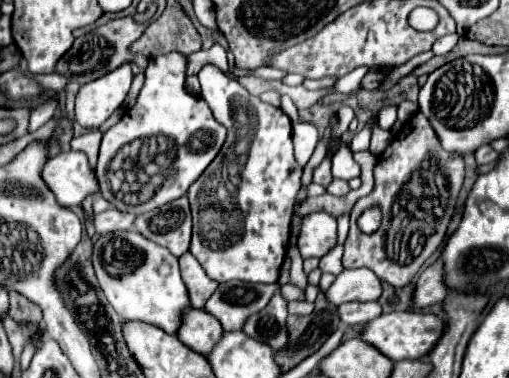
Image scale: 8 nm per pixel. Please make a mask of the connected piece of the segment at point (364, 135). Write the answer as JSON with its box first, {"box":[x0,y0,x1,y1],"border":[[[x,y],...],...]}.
{"box":[350,126,371,151],"border":[[[365,126],[361,131],[355,134],[350,143],[350,147],[353,151],[363,151],[363,149],[369,149],[370,141],[371,129]]]}

